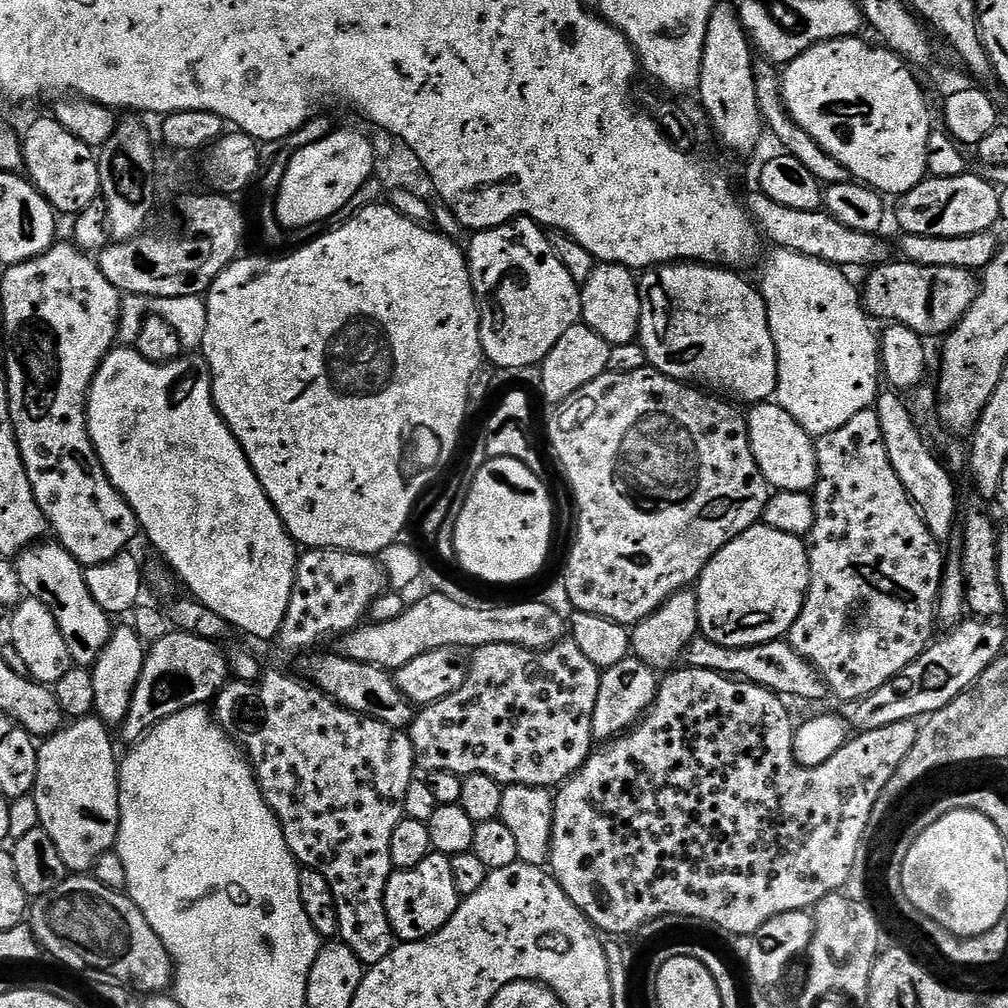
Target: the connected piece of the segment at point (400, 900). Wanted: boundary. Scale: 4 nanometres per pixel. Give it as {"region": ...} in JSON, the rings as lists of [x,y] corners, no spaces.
{"region":[[[431,851],[426,858],[422,858],[422,862],[418,862],[418,866],[393,871],[384,891],[386,918],[392,927],[393,937],[397,941],[407,942],[432,936],[442,930],[446,922],[450,922],[461,899],[454,886],[452,857],[443,856],[441,852]]]}

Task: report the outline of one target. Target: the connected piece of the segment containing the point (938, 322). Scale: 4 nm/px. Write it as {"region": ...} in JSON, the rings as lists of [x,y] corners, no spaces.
{"region":[[[907,262],[877,264],[862,284],[862,307],[877,321],[910,326],[920,336],[943,338],[970,310],[976,300],[978,280],[967,268],[918,266]]]}

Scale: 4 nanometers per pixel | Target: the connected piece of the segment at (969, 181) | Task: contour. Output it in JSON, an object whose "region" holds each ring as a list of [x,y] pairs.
{"region":[[[965,174],[959,176],[958,178],[938,178],[933,176],[931,178],[926,178],[918,186],[914,186],[914,190],[910,190],[904,196],[899,197],[895,201],[896,204],[896,220],[900,223],[900,232],[907,234],[909,236],[933,236],[934,238],[966,238],[970,234],[982,234],[989,230],[995,229],[1000,220],[1000,194],[995,184],[991,184],[989,180],[984,179],[983,175],[976,174]]]}

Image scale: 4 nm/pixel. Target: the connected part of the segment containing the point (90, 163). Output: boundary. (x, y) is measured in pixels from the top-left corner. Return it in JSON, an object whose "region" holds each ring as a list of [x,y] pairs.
{"region":[[[51,115],[36,120],[25,132],[22,132],[24,145],[24,167],[27,179],[32,181],[33,186],[50,202],[50,206],[56,209],[61,217],[75,218],[80,212],[86,210],[100,194],[100,161],[97,153],[86,142],[74,138],[66,126],[62,126]]]}

